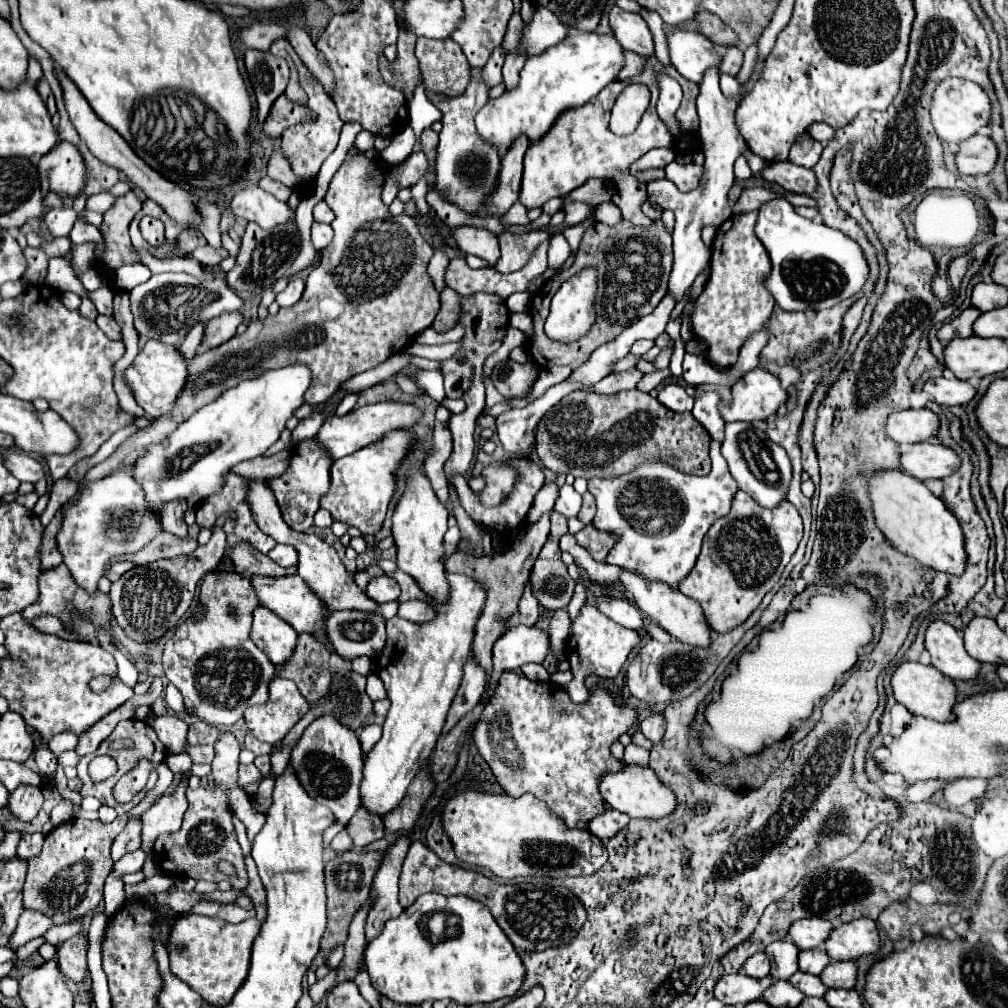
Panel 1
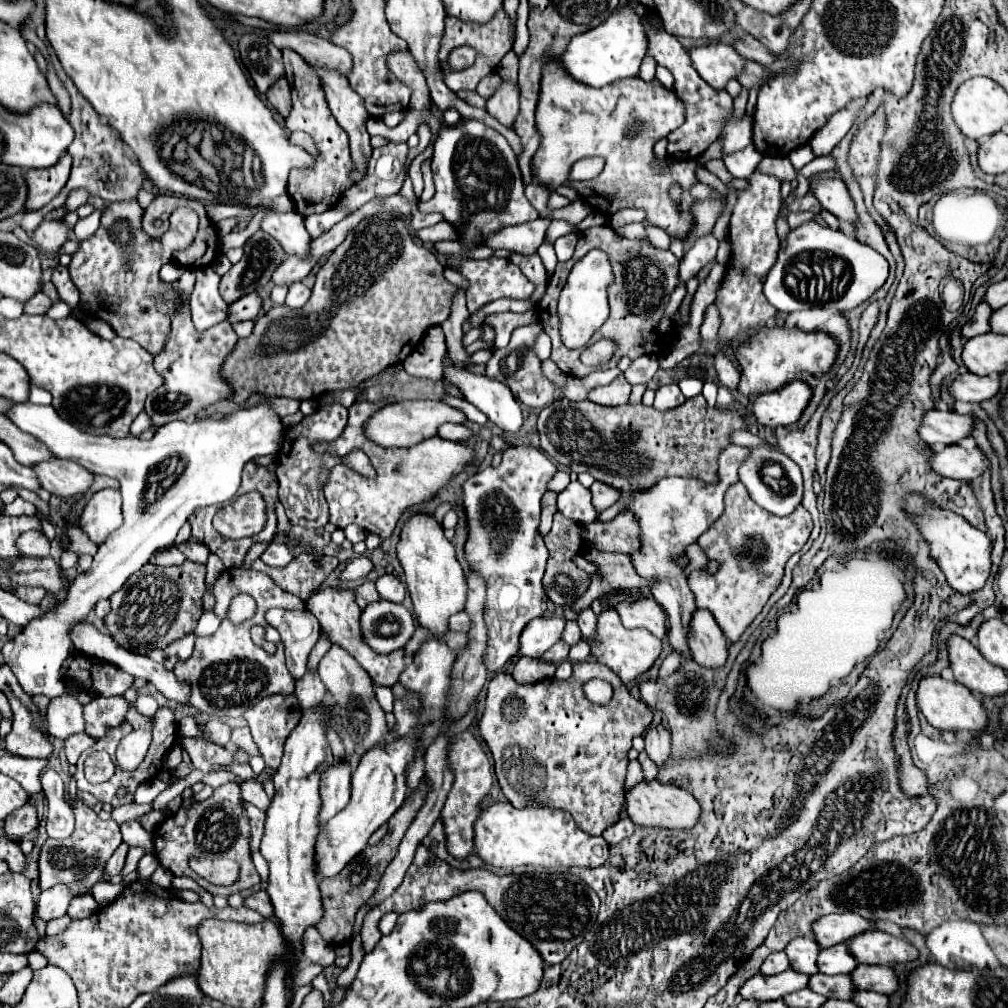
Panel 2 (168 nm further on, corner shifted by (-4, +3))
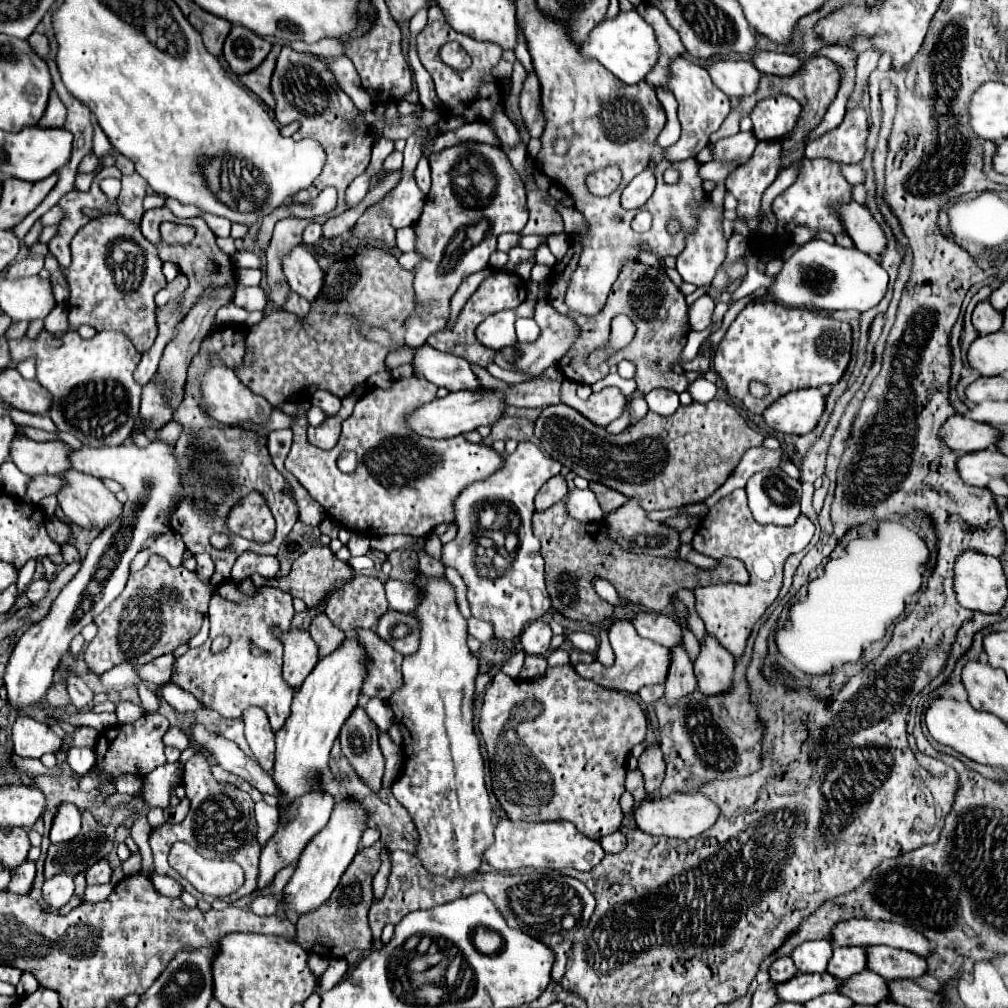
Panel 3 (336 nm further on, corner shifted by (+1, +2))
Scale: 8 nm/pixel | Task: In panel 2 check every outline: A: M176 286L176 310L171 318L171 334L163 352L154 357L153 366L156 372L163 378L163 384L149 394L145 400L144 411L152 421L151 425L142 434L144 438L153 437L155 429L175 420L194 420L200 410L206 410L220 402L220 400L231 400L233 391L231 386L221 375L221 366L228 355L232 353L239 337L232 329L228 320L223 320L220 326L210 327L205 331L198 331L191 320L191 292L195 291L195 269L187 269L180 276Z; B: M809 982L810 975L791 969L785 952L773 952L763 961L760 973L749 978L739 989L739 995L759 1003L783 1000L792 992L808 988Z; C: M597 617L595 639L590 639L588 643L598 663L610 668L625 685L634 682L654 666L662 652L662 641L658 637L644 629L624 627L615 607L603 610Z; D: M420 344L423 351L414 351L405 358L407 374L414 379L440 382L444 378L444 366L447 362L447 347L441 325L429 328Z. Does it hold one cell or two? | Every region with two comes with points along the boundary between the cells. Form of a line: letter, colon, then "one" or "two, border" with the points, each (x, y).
A: one
B: two, border (790, 969), (788, 968), (776, 974), (765, 975), (760, 973)
C: one
D: one

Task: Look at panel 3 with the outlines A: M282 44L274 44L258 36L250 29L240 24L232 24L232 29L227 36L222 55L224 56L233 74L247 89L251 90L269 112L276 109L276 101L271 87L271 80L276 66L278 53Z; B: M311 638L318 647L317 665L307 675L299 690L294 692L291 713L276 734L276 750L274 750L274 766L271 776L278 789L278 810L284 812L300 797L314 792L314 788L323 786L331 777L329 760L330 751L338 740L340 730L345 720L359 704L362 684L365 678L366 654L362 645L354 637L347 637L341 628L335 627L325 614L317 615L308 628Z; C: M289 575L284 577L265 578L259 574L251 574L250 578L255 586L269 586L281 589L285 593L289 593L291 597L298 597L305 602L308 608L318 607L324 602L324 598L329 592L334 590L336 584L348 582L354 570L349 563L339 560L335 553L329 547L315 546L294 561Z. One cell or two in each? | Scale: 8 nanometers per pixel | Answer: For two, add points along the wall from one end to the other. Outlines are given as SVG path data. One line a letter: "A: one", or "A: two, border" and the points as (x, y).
A: two, border (272, 45), (271, 51), (258, 67), (236, 77)
B: two, border (347, 637), (338, 648), (319, 660)
C: one

